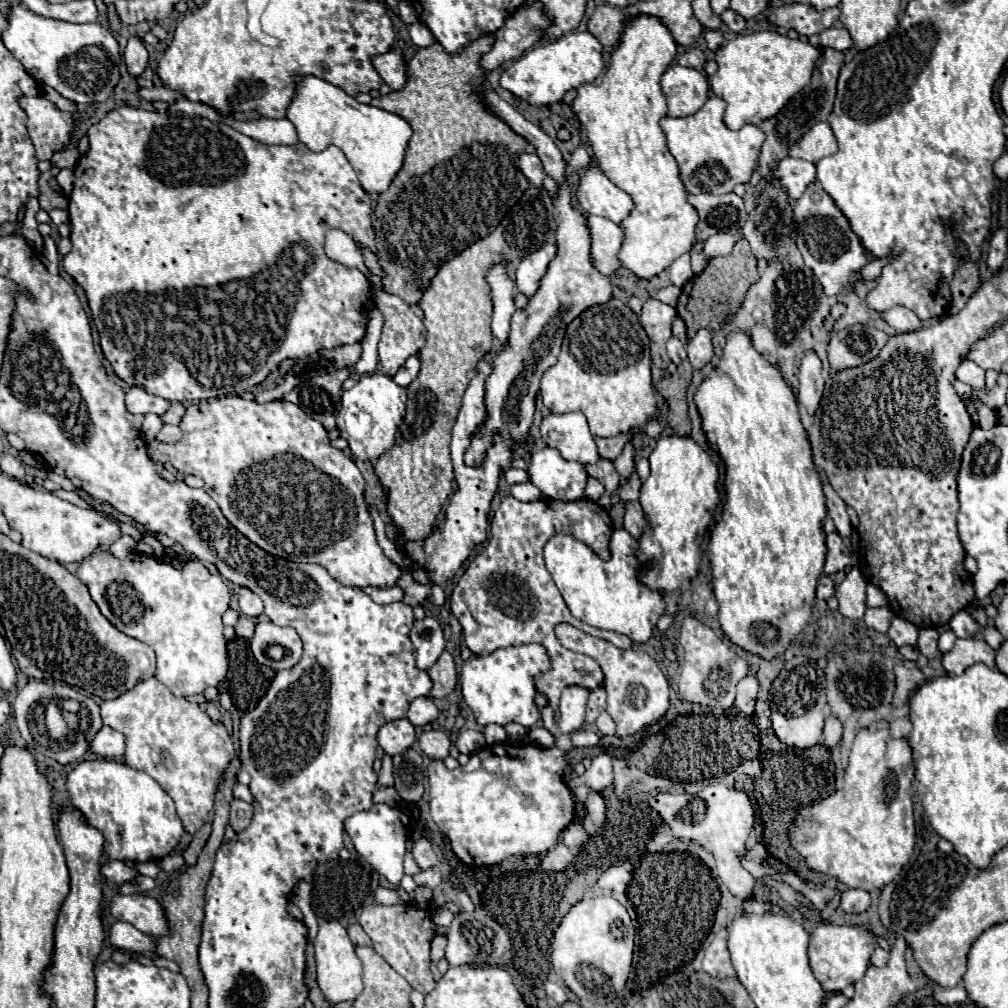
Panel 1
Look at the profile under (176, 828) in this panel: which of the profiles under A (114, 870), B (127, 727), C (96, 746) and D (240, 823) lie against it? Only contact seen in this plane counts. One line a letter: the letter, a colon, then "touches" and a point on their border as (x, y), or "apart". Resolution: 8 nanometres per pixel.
A: touches (120, 860)
B: touches (161, 789)
C: touches (110, 759)
D: apart

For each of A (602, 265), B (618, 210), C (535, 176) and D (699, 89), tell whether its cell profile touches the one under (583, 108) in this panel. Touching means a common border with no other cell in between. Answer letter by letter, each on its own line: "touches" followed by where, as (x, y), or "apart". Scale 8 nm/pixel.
A: touches (621, 245)
B: touches (617, 187)
C: apart
D: touches (661, 88)

